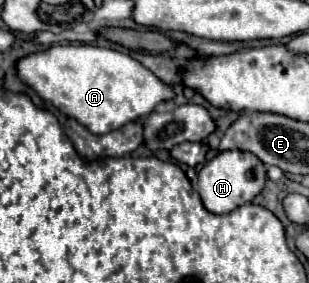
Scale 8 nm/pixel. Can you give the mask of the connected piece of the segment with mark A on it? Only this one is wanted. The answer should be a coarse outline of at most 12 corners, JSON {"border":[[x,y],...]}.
{"border":[[52,45],[16,61],[96,135],[174,97],[126,53]]}

